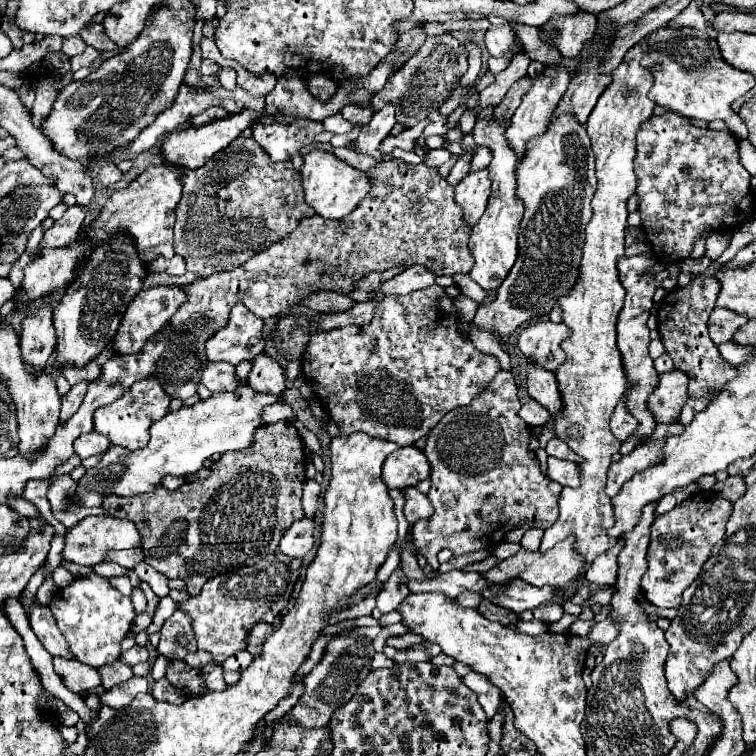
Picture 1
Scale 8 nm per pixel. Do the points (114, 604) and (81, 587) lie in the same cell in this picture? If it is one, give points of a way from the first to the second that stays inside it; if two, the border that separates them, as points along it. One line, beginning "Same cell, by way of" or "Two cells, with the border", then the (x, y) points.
Same cell, by way of (98, 594)

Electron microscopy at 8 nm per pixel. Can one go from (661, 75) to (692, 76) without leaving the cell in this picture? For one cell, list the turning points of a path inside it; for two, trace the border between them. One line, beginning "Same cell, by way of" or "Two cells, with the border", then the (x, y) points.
Same cell, by way of (674, 80)

